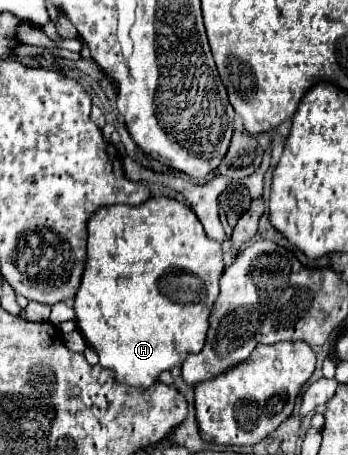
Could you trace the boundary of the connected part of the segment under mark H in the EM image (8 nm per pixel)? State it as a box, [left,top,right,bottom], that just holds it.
[74,198,222,388]

